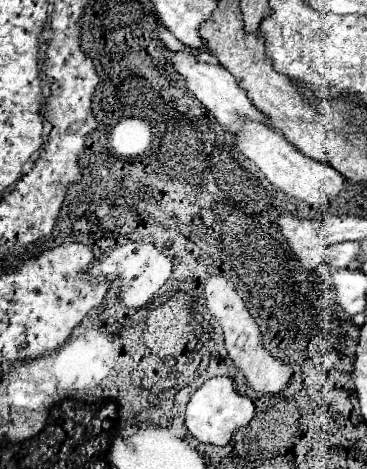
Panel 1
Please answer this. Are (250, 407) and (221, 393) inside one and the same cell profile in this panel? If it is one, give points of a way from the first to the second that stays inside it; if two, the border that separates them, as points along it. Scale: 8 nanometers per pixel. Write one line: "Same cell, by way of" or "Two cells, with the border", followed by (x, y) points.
Same cell, by way of (236, 405)

